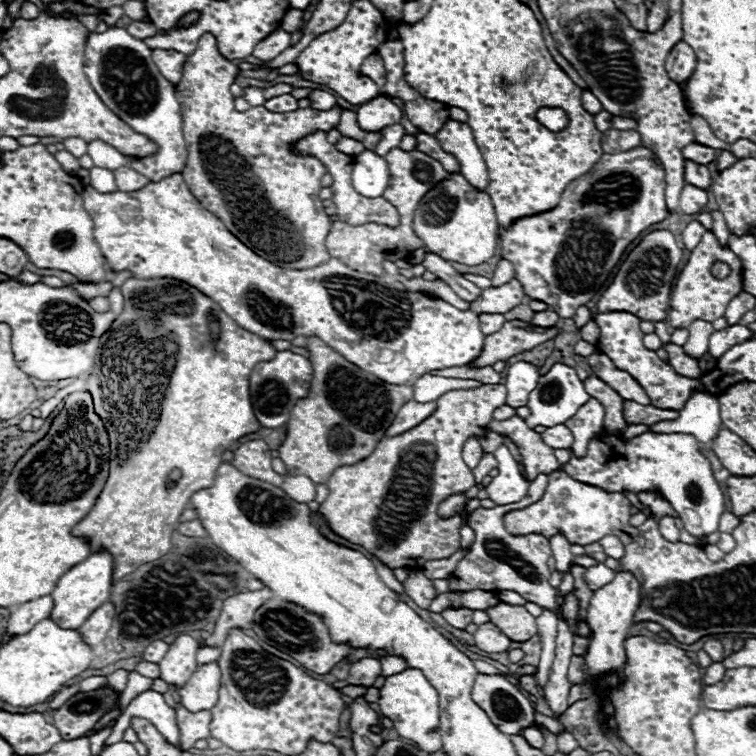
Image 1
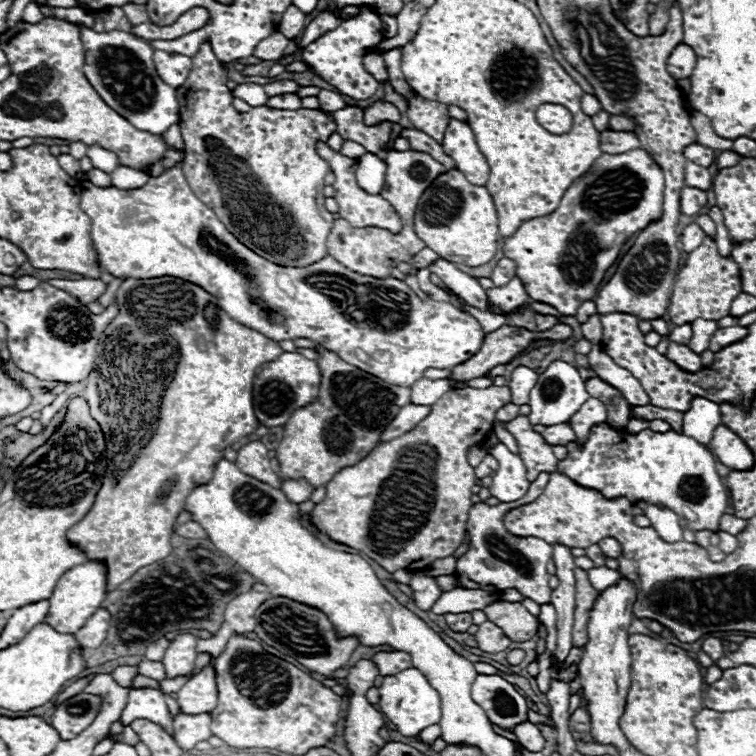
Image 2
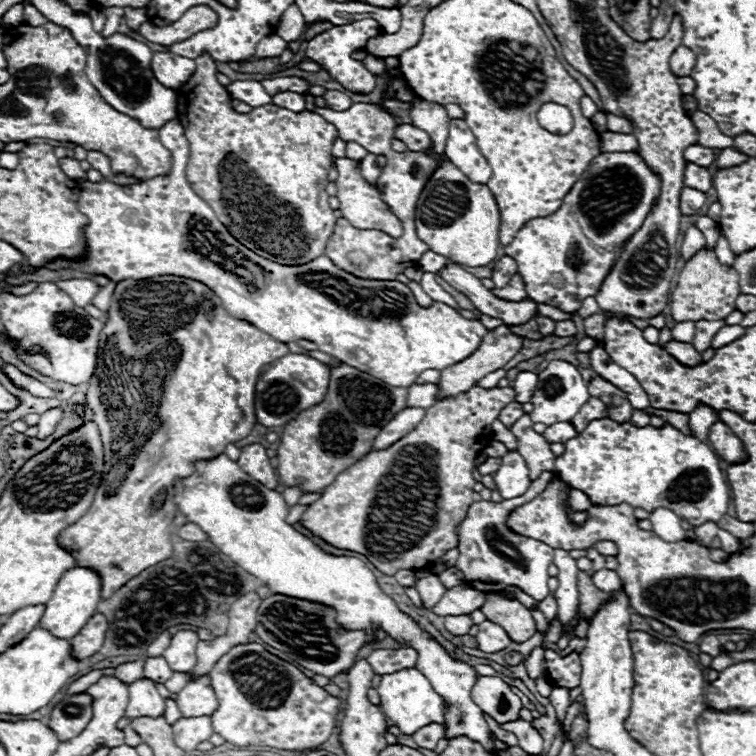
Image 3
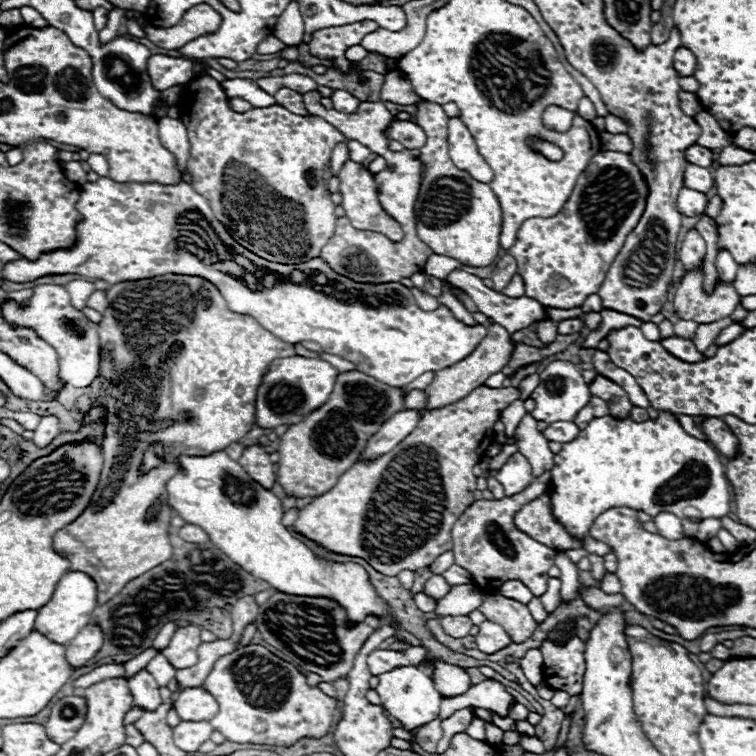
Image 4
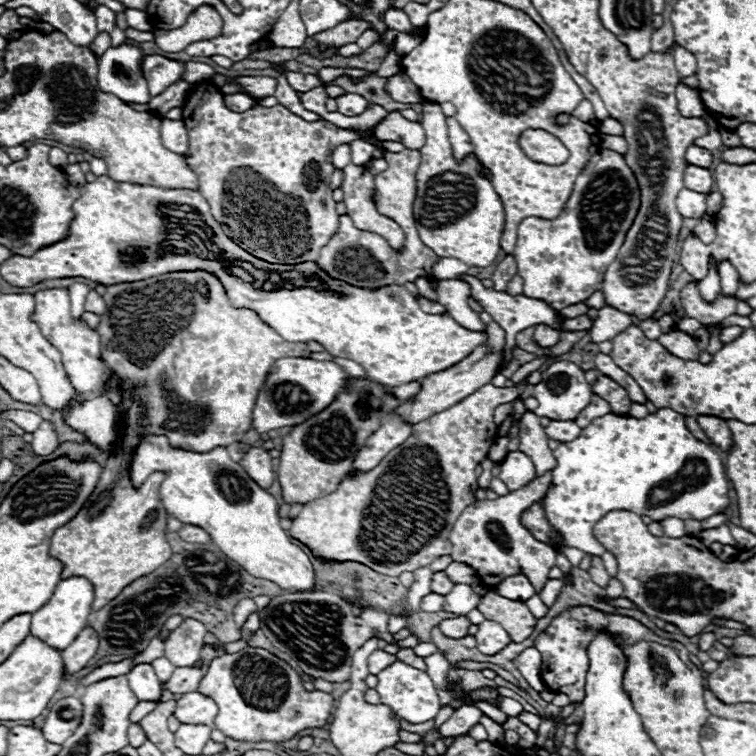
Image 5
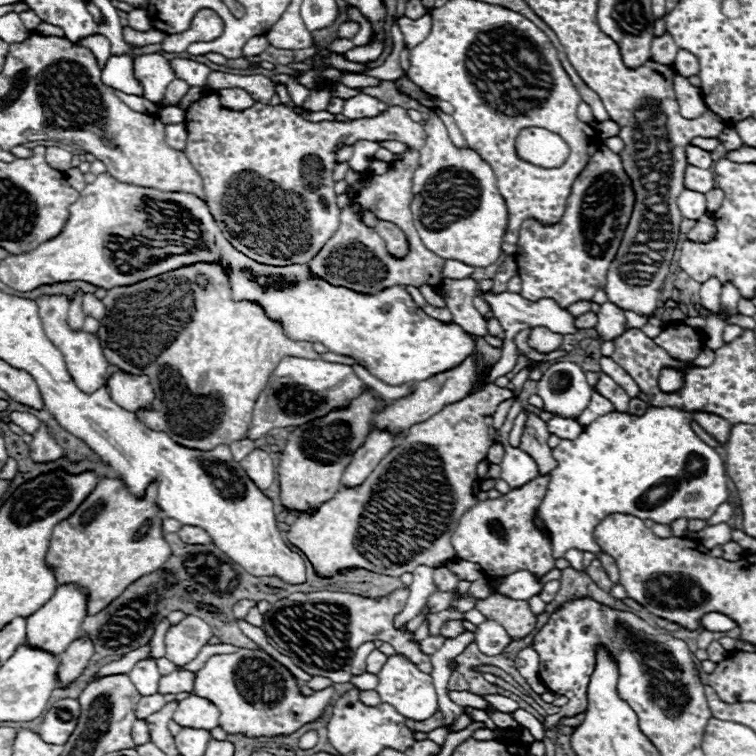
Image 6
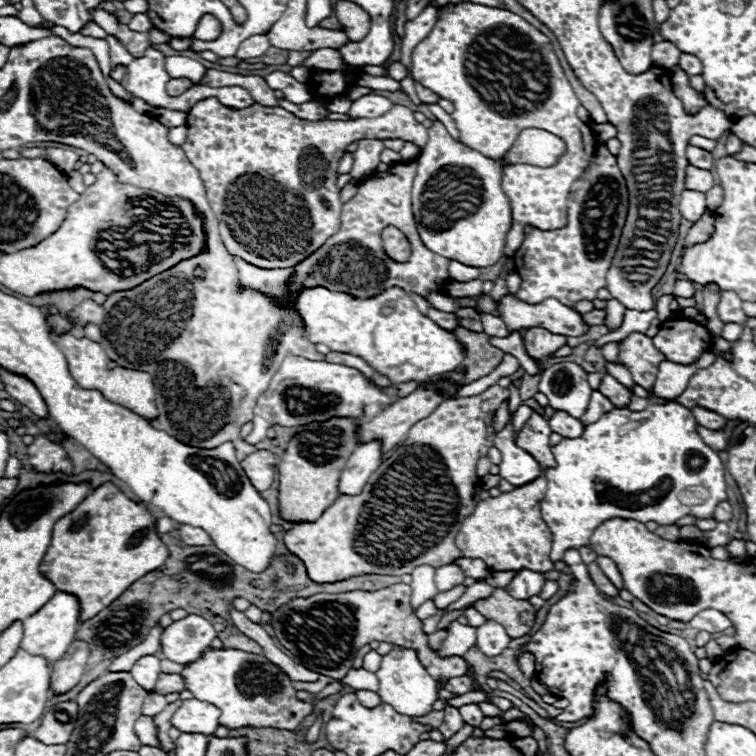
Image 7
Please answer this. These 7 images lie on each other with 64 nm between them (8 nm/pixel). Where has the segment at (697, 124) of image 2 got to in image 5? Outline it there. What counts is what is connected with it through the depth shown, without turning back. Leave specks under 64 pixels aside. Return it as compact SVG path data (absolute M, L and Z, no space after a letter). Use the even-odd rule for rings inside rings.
M704 114L704 120L706 120L706 124L708 124L708 134L702 136L702 138L698 138L694 144L700 146L700 148L706 148L706 150L716 150L716 148L722 146L720 128L718 128L718 124L716 124L708 114Z

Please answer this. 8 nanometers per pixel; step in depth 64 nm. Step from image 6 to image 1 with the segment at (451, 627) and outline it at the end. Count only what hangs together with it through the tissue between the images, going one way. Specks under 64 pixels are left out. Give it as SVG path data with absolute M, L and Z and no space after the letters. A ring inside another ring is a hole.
M448 608L448 610L442 610L440 614L450 626L464 630L472 622L473 611L467 608Z

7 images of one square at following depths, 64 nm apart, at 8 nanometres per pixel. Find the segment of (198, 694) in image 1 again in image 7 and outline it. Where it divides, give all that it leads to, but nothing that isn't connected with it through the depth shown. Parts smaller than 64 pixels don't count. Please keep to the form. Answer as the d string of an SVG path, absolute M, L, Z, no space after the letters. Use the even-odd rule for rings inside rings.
M190 698L180 704L178 712L172 716L172 724L180 732L212 736L214 730L220 726L218 718L220 718L220 710L214 704L202 702L198 698Z

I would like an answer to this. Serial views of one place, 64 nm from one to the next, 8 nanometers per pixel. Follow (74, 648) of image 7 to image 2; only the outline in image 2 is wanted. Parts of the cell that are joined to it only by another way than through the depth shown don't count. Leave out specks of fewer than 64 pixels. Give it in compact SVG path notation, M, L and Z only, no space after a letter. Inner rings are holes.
M98 608L98 612L94 612L94 616L90 616L90 620L84 624L84 628L80 628L76 632L76 640L78 640L80 648L82 650L98 648L104 642L108 628L110 628L110 612L106 612L106 608Z

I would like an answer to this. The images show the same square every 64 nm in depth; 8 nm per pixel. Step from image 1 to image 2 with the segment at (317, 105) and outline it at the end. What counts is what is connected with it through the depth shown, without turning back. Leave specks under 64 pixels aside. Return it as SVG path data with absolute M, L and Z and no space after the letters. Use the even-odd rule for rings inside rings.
M320 90L320 94L316 98L320 102L320 110L324 110L324 112L334 112L334 110L346 106L342 96L338 92L332 92L332 90Z

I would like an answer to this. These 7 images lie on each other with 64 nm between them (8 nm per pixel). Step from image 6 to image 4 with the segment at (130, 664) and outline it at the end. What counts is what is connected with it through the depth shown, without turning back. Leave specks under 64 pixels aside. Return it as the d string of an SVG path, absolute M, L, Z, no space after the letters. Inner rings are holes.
M106 664L106 666L100 666L100 668L94 668L92 672L80 676L76 682L74 682L74 688L88 688L100 680L106 680L106 678L120 678L122 676L122 664Z

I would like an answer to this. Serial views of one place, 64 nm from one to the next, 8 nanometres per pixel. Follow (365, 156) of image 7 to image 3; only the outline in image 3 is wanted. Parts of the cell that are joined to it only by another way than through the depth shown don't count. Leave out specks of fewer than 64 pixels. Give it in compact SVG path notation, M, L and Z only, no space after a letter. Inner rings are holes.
M346 142L346 158L362 160L366 154L368 154L368 150L362 148L360 144L356 144L356 142Z

